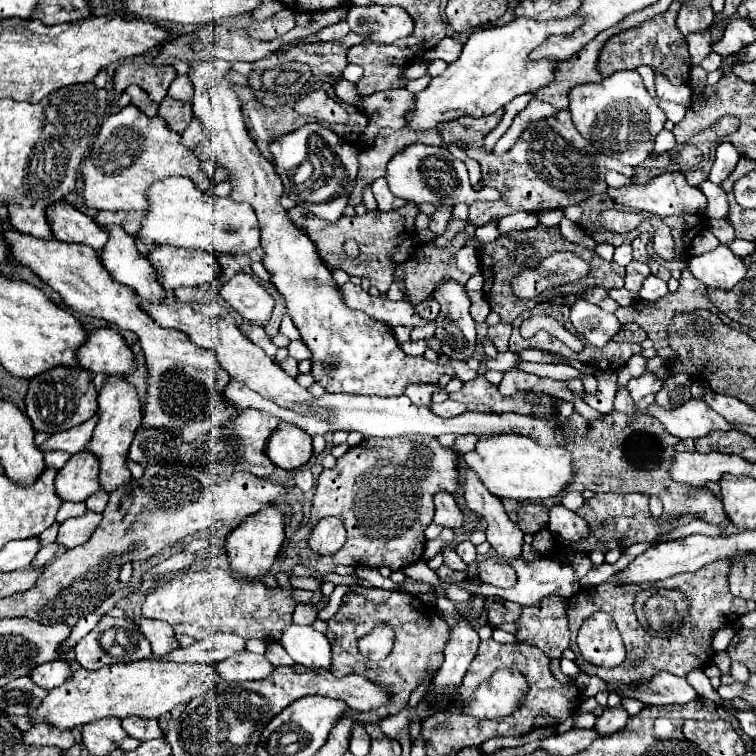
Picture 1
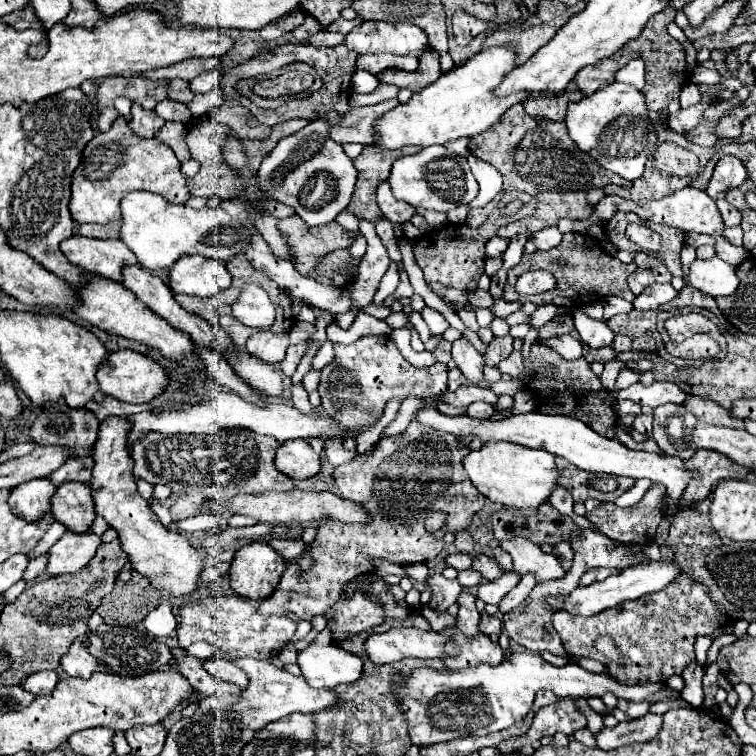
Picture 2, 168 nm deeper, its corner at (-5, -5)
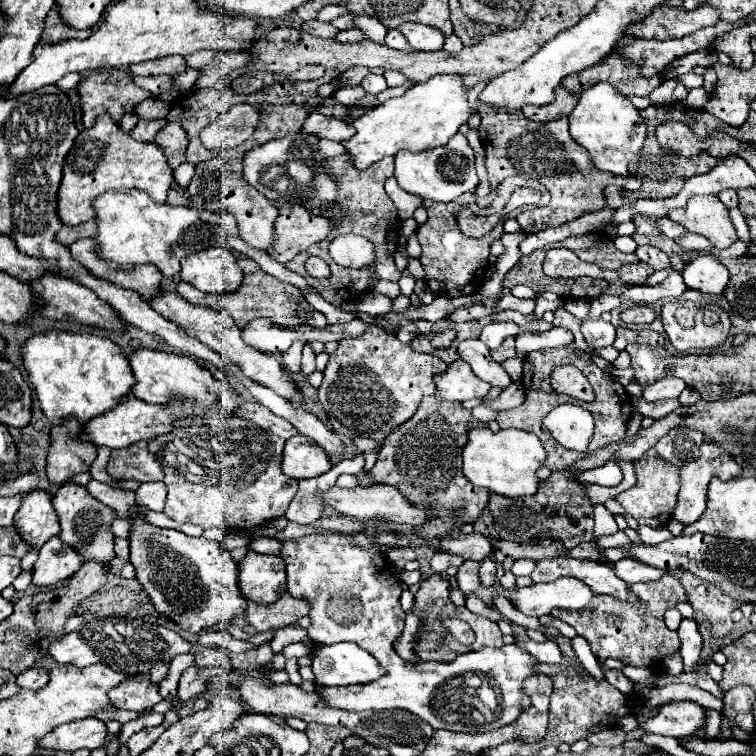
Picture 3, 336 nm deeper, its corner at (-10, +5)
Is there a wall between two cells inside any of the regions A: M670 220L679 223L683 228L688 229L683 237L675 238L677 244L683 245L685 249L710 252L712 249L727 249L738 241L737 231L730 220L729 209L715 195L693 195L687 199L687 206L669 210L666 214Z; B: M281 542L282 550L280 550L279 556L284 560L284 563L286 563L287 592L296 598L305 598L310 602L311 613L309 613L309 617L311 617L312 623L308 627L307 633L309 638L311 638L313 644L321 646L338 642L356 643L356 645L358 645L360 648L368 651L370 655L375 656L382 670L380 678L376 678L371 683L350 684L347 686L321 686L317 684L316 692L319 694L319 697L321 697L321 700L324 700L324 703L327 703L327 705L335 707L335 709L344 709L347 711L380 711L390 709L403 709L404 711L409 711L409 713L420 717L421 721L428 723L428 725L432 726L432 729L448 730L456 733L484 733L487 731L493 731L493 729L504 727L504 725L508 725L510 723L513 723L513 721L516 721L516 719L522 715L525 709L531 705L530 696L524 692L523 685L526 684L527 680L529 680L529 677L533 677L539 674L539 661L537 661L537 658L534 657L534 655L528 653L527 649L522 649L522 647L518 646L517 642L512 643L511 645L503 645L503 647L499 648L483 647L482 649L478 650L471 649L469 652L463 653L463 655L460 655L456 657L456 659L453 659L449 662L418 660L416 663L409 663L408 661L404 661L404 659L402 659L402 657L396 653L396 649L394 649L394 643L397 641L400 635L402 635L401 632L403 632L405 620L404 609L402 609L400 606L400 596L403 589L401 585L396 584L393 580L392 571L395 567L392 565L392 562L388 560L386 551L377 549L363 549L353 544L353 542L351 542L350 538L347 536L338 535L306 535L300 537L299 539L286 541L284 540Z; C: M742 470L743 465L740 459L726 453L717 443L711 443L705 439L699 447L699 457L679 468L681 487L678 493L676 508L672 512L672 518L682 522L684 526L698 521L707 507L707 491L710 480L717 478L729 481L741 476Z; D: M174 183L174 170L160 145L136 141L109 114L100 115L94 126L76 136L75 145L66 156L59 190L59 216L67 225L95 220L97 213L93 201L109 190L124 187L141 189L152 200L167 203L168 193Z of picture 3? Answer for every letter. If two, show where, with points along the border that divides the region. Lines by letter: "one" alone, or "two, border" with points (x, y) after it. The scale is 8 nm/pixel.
A: two, border (689, 232), (705, 236), (715, 247)
B: one
C: one
D: one

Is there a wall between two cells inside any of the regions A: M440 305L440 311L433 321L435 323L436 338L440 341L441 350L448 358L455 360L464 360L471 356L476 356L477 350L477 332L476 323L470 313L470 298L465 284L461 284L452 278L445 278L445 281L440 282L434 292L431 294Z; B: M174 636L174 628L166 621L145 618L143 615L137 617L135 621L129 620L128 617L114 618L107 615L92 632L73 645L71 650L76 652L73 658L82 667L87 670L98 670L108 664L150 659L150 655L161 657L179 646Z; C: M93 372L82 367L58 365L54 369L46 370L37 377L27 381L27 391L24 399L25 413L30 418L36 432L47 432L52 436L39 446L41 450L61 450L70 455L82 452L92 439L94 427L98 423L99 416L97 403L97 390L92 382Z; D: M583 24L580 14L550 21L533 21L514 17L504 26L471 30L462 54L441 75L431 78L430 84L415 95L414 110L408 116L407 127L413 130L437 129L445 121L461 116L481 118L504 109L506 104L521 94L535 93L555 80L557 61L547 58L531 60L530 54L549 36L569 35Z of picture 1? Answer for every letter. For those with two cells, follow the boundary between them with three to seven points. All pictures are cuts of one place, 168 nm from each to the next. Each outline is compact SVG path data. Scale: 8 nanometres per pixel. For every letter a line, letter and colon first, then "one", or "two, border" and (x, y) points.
A: one
B: two, border (135, 621), (149, 644), (152, 654)
C: two, border (95, 412), (92, 417), (89, 417), (80, 424), (55, 432), (52, 435)
D: one

